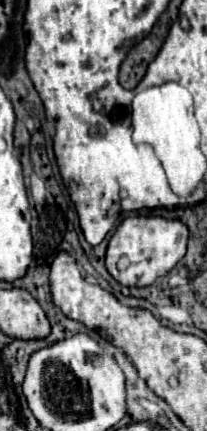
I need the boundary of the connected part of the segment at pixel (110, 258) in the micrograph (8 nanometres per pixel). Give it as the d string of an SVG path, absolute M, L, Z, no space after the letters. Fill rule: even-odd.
M132 215L124 219L112 235L106 251L106 267L118 283L128 287L146 287L158 277L166 275L186 255L186 243L188 227L180 219L166 219L160 215ZM122 257L128 259L126 269L118 267Z

